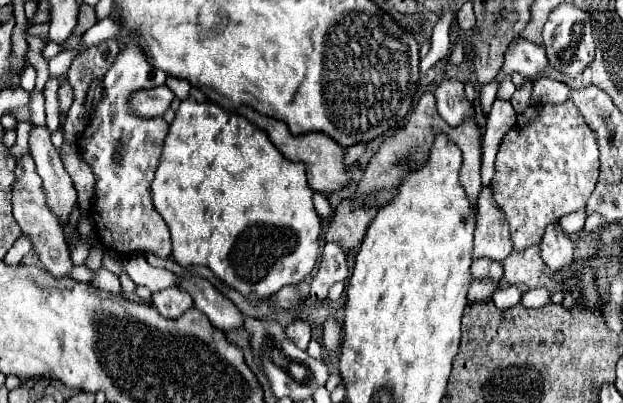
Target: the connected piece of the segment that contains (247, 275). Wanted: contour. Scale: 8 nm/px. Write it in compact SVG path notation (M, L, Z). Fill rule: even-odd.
M191 96L181 100L175 120L169 128L169 134L165 138L163 144L163 154L159 160L159 168L155 172L155 178L151 182L151 200L155 210L161 214L161 218L165 220L169 232L171 232L171 240L173 240L173 252L171 258L179 264L179 266L193 266L193 264L203 264L207 266L219 280L223 280L227 286L235 288L237 292L241 292L243 296L259 296L259 298L269 298L273 294L277 294L283 286L287 284L299 284L305 276L309 276L319 260L319 236L321 236L321 218L315 212L313 206L313 190L307 184L307 176L305 176L305 164L303 162L293 162L289 158L285 158L269 140L269 136L259 130L255 124L251 124L245 116L241 114L233 114L233 112L225 112L221 106L213 104L213 102L195 102Z

